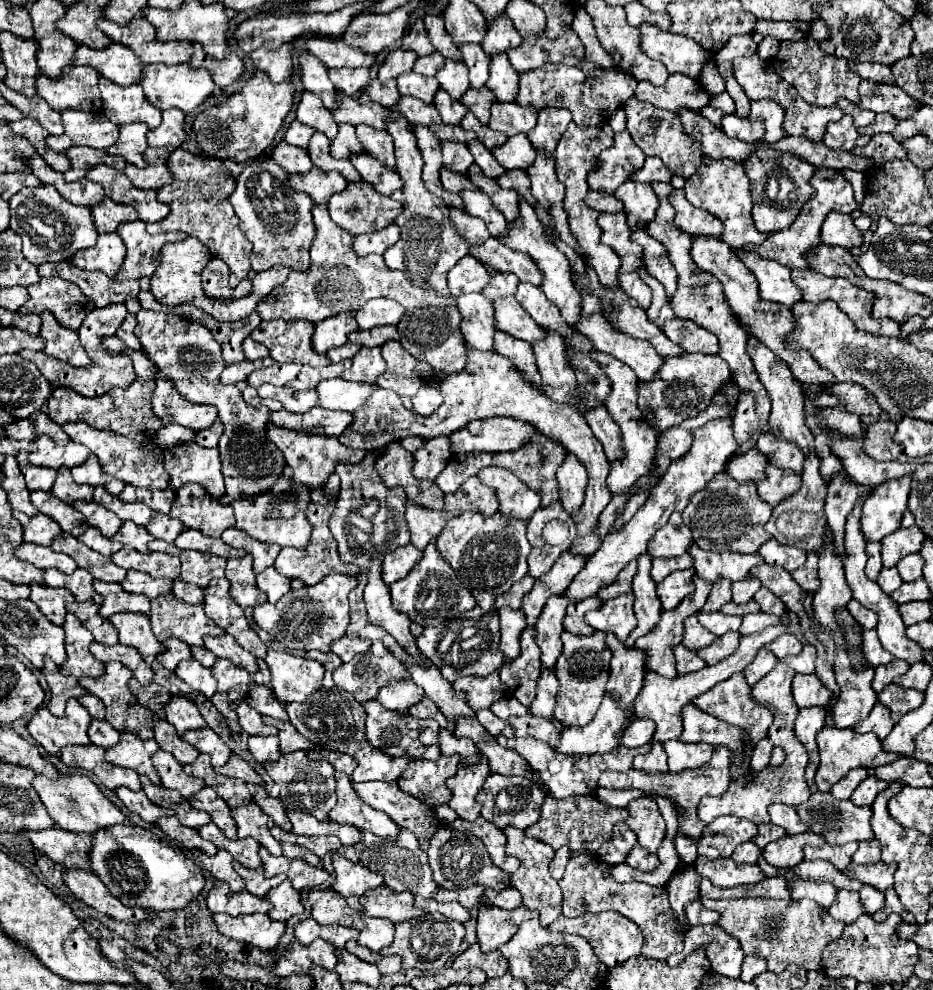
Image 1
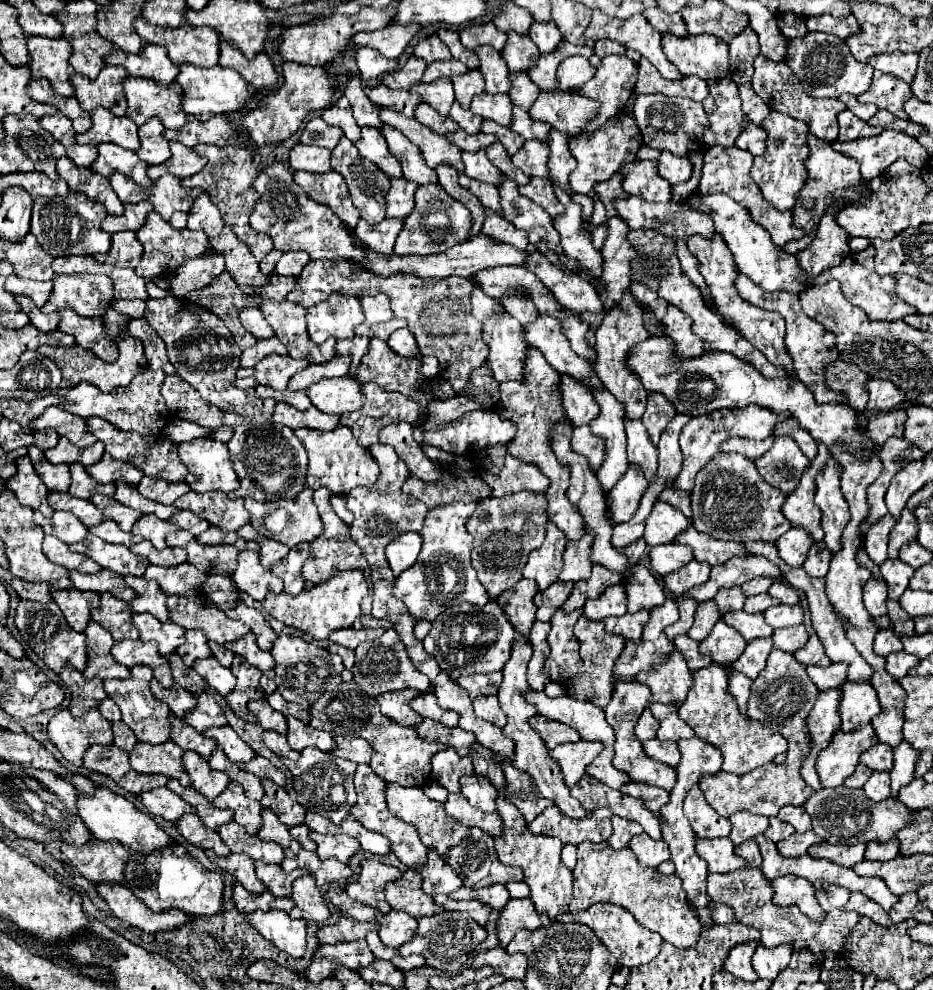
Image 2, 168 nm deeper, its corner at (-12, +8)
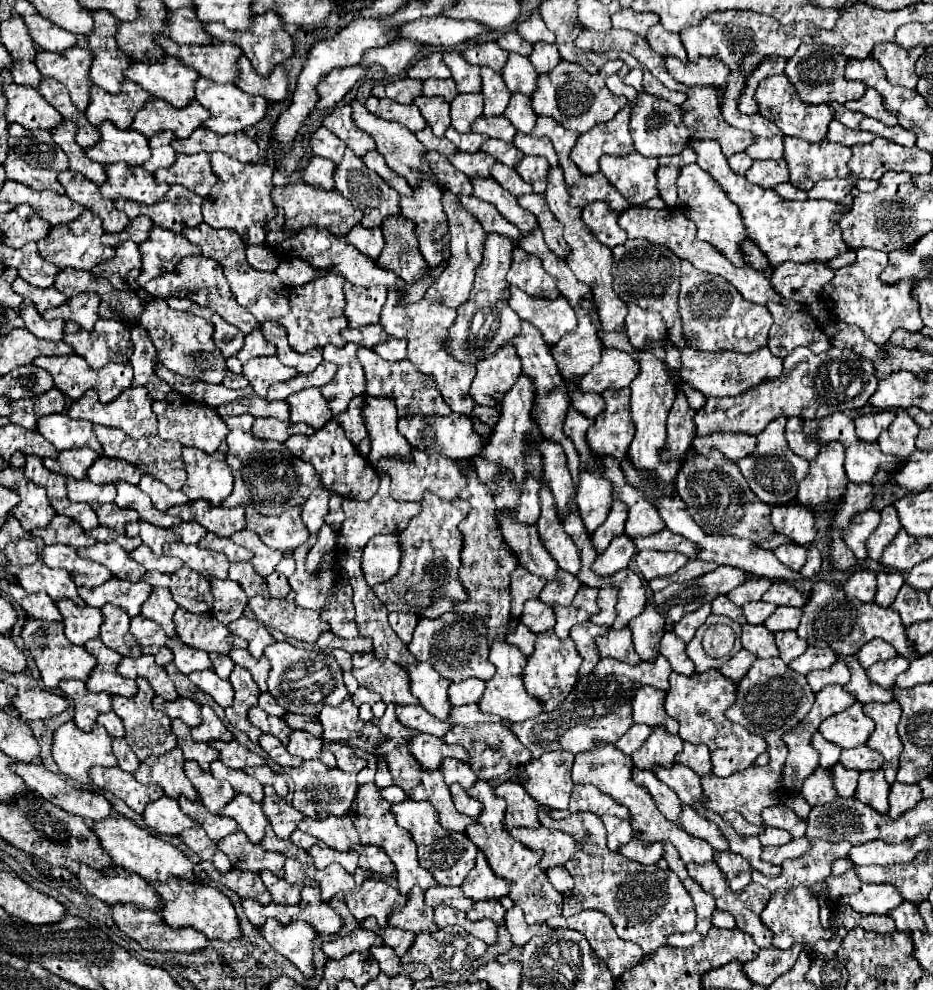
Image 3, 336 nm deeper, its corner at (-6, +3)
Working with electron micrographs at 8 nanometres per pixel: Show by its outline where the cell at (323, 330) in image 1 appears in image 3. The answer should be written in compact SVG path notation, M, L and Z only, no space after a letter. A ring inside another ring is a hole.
M326 275L320 279L314 279L306 285L300 287L292 287L290 289L290 311L288 315L280 317L278 323L286 329L288 333L288 343L296 353L308 353L310 349L316 347L324 347L328 343L342 347L346 345L346 341L342 341L340 331L346 329L346 317L342 317L342 301L344 301L344 293L342 293L342 285L344 285L344 277L340 275Z

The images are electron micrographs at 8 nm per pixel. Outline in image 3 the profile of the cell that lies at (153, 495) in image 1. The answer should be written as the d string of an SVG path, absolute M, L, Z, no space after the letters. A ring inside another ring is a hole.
M142 475L138 487L152 499L154 507L160 511L168 511L174 505L184 505L188 503L188 497L182 491L172 491L168 489L162 481L154 479L152 475Z

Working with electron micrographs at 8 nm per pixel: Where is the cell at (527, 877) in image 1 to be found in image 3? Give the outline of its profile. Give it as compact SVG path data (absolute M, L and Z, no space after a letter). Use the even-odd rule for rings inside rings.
M476 781L466 793L470 793L472 799L482 803L482 813L474 825L466 827L466 837L486 855L488 865L492 867L494 875L512 881L510 887L510 899L522 907L524 917L528 923L546 921L550 917L558 917L562 913L562 893L558 893L550 881L546 881L546 873L538 869L538 853L532 849L526 849L522 843L514 841L504 829L502 829L502 817L504 817L504 801L500 797L494 797L494 789L486 781Z

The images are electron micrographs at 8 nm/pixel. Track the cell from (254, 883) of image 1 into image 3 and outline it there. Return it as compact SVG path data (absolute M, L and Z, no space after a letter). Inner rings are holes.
M262 871L260 877L262 877L264 885L268 887L268 891L272 893L274 903L280 903L280 905L298 905L300 903L302 885L290 885L286 879L274 877L272 873L266 873L266 871Z

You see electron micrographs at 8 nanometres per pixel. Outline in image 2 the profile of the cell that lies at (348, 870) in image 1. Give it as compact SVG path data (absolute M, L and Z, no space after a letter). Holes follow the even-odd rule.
M364 860L360 864L360 876L356 882L350 882L346 886L346 892L350 898L360 900L366 906L372 906L376 910L390 912L392 908L384 900L384 886L392 880L398 880L402 872L394 866L382 864L378 860Z

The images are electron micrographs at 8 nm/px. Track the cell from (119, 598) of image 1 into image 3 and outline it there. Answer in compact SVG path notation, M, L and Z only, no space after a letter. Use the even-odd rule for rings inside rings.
M154 587L154 593L148 597L146 605L142 607L142 617L154 619L158 625L162 625L168 637L176 637L176 629L172 621L172 615L176 613L176 609L178 609L178 603L172 599L170 589Z

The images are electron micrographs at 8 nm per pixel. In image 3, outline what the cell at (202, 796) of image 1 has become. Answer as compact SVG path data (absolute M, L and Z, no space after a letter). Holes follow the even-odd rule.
M236 795L236 799L222 809L222 815L234 819L240 825L240 831L244 831L252 843L260 843L264 837L264 829L268 825L268 819L258 803L254 803L246 795Z

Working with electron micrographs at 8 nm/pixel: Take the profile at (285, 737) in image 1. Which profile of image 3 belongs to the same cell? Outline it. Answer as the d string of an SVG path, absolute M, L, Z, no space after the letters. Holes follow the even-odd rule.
M294 731L290 735L288 753L298 755L302 759L320 759L328 767L336 767L336 757L330 751L324 751L322 741L306 731Z

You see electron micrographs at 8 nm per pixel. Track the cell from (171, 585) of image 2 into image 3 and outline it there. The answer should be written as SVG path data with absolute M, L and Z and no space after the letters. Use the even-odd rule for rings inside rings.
M182 567L178 573L172 573L168 589L174 595L174 601L190 613L210 613L214 609L208 581L190 567Z

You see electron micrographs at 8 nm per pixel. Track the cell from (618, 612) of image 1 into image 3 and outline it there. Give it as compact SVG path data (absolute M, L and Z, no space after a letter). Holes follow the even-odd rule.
M610 629L604 637L596 637L596 647L598 647L598 657L600 659L618 659L630 665L638 665L640 657L632 649L632 637L630 629Z

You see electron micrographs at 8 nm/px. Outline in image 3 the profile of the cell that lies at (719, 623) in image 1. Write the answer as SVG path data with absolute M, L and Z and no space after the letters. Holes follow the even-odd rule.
M746 623L742 627L742 647L760 659L778 657L778 647L774 643L774 635L764 625Z

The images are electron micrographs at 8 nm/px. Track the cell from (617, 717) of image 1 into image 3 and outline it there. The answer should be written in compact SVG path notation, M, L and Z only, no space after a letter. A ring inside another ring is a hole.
M552 751L542 755L540 759L532 759L530 763L526 763L526 777L516 777L516 781L536 803L550 809L566 809L574 787L572 763L572 753Z

